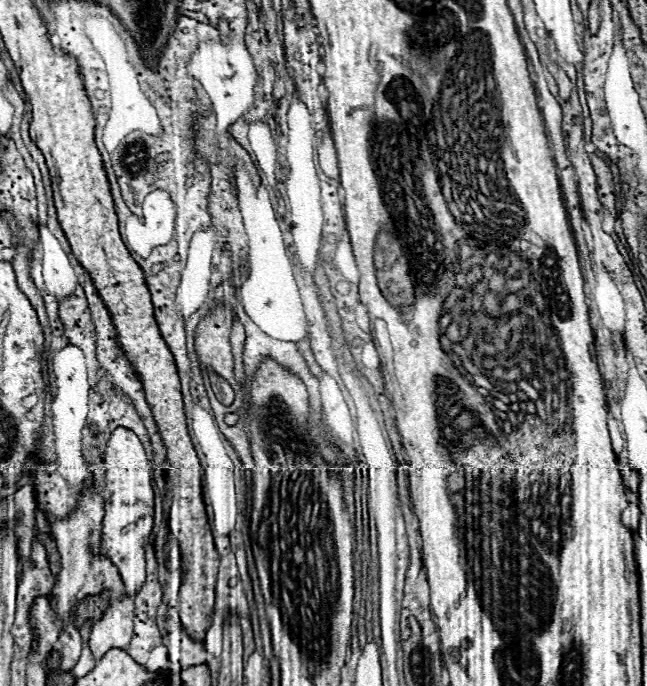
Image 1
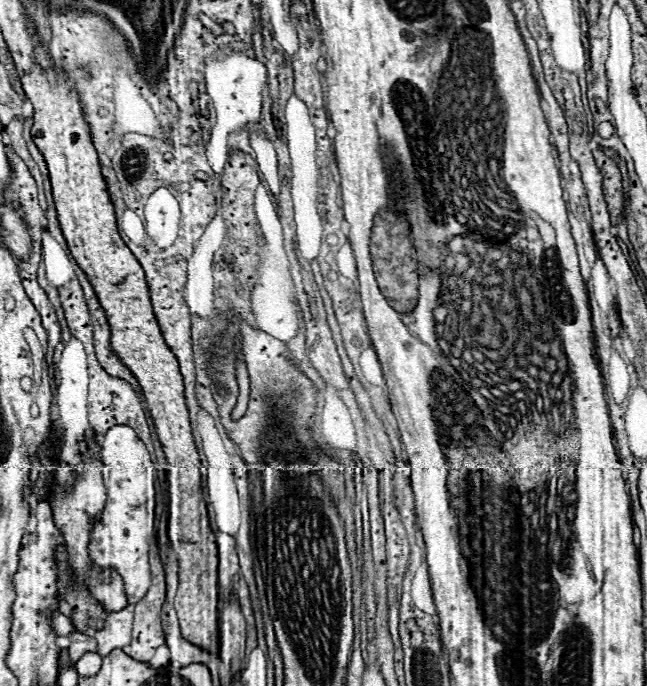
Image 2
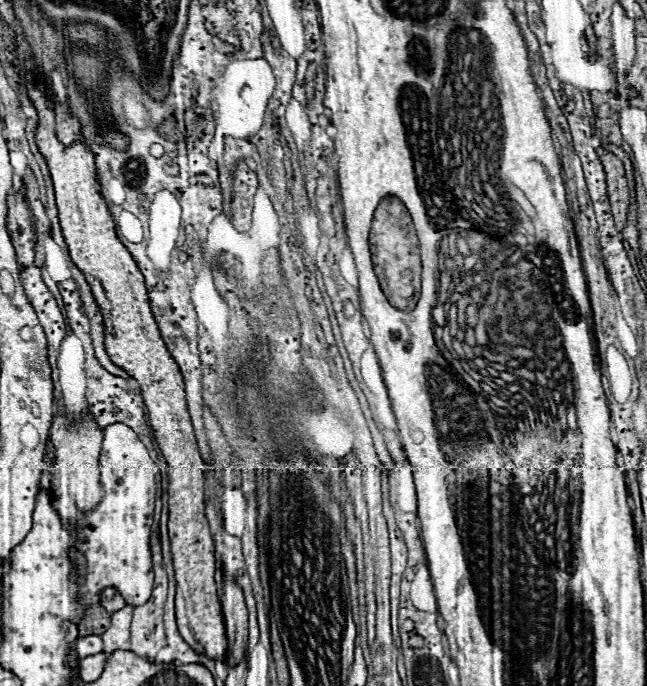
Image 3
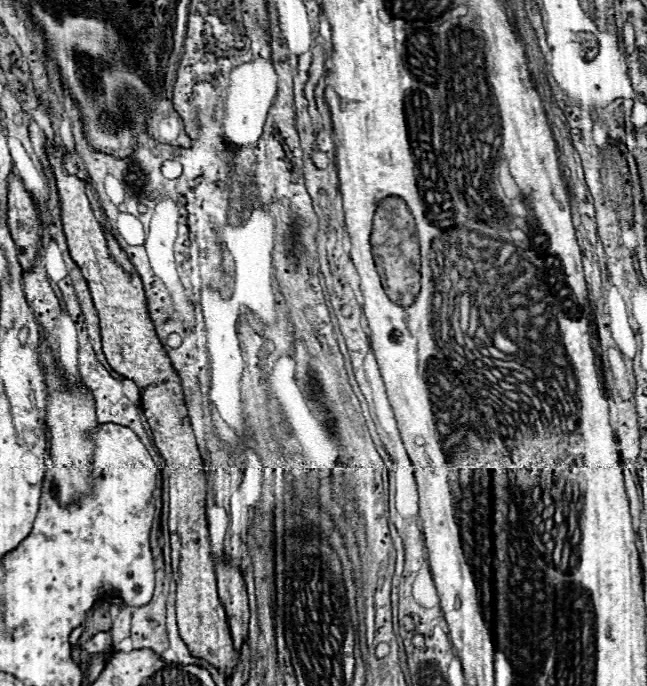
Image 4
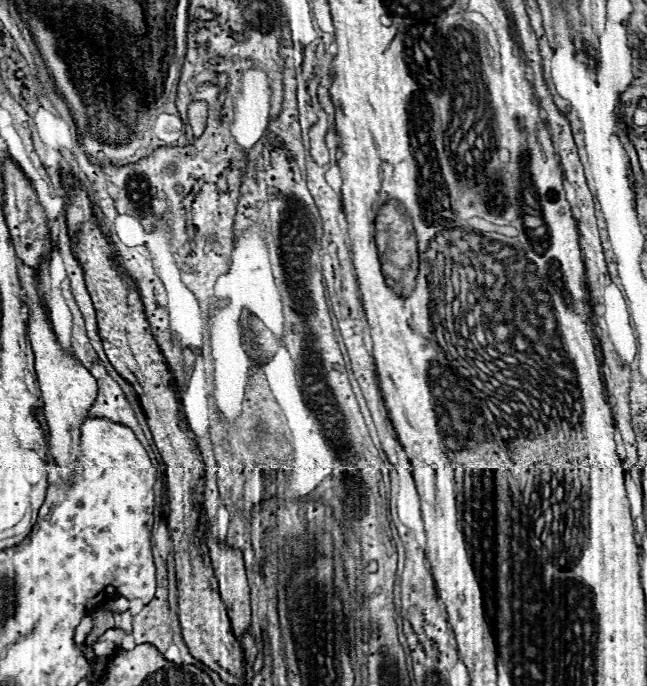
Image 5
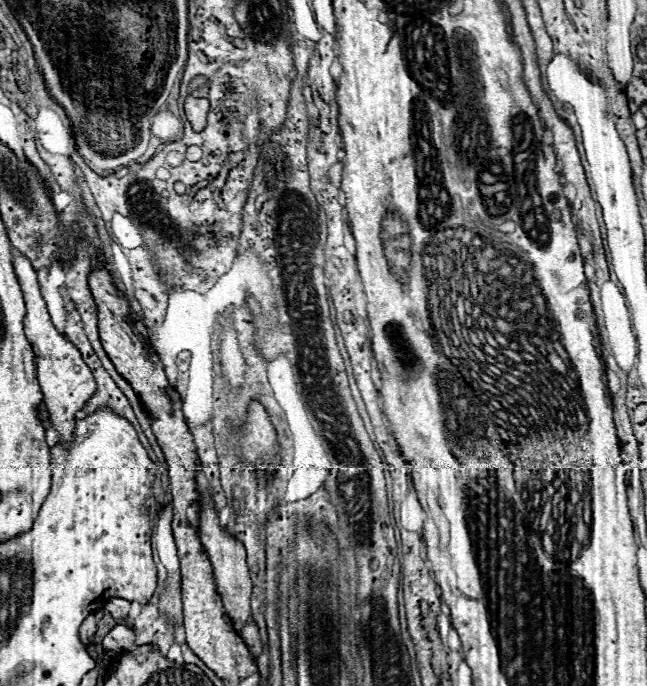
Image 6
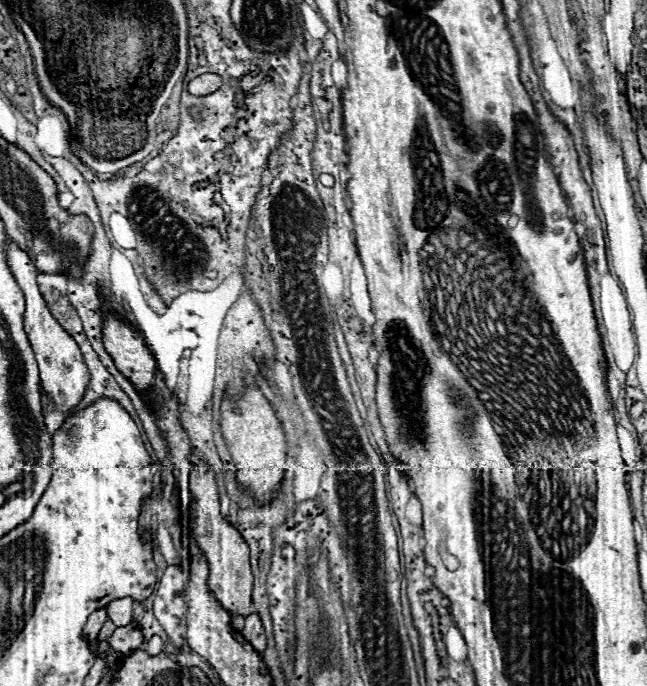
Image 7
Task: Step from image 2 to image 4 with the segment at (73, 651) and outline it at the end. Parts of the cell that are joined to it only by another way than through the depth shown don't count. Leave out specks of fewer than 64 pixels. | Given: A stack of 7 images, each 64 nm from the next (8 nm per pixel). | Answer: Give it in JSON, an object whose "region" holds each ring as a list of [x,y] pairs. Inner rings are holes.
{"region":[[[101,632],[92,636],[88,642],[80,644],[80,648],[88,654],[102,654],[102,652],[108,652],[108,644],[110,644],[108,632]]]}

